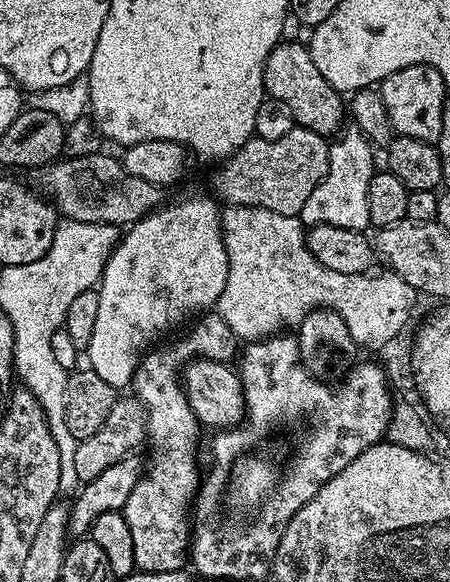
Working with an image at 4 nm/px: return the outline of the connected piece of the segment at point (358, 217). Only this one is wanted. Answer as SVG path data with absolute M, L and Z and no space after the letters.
M356 128L347 129L338 132L332 138L327 175L323 175L319 187L315 187L315 191L311 191L311 196L307 198L307 203L303 203L303 211L299 215L302 226L334 225L362 231L370 228L367 187L371 187L371 179L375 172L373 166L375 149L363 134L357 132Z

